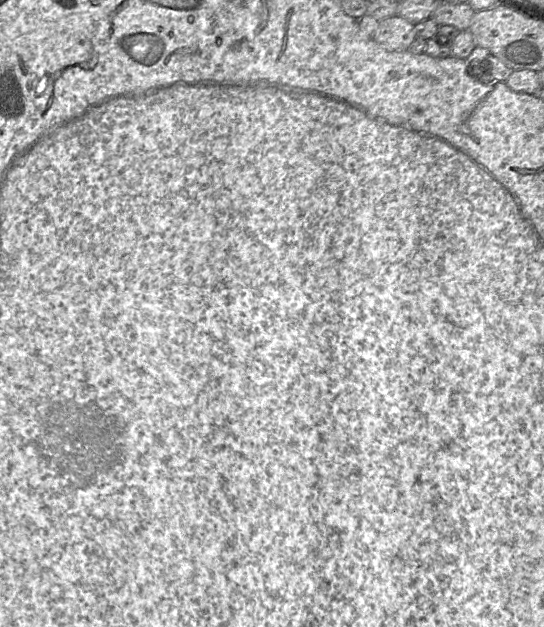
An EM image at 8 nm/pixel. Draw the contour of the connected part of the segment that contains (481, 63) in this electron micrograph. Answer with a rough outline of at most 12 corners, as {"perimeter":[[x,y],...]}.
{"perimeter":[[476,46],[465,59],[481,83],[505,82],[513,70]]}

